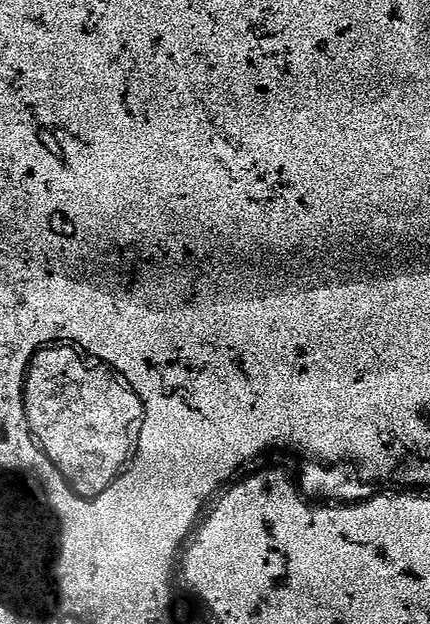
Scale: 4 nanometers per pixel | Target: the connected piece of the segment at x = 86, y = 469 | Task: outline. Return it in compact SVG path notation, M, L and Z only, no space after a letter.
M58 341L41 347L28 364L28 377L24 380L28 427L72 492L83 499L97 499L106 493L138 453L144 427L148 427L148 410L142 400L144 395L136 391L136 383L132 383L116 363L108 363L104 355L96 355L96 349L88 351L88 347L80 347L78 341Z

